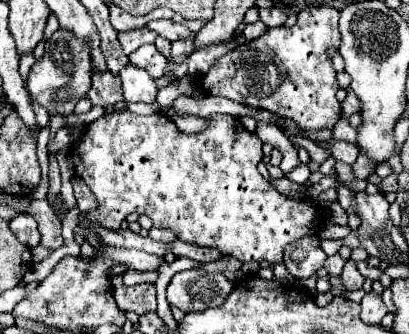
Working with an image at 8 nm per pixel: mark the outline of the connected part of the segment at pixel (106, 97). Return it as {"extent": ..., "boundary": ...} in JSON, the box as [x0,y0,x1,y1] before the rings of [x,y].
{"extent":[88,72,122,106],"boundary":[[[106,72],[102,76],[92,76],[92,88],[88,92],[88,98],[92,106],[112,106],[122,100],[122,86],[120,78],[112,72]]]}

